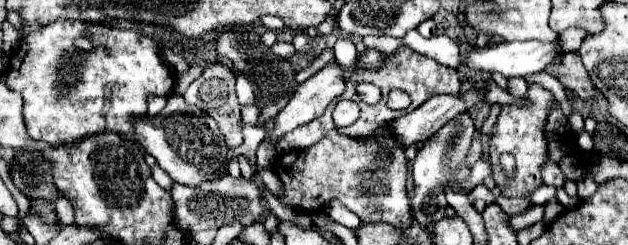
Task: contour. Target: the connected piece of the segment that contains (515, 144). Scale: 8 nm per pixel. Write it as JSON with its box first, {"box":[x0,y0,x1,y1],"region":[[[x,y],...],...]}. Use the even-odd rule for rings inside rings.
{"box":[490,84,556,198],"region":[[[530,84],[528,94],[526,94],[528,104],[526,106],[516,106],[516,104],[504,104],[500,118],[496,122],[496,130],[490,136],[490,166],[492,166],[492,176],[496,180],[496,186],[502,190],[502,196],[506,198],[516,198],[516,196],[528,196],[536,188],[540,188],[542,182],[542,166],[548,162],[548,140],[544,134],[544,126],[548,122],[548,114],[556,98],[542,86]],[[510,152],[516,158],[516,178],[508,180],[500,168],[500,154]]]}

